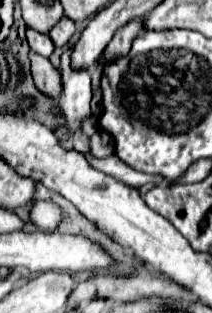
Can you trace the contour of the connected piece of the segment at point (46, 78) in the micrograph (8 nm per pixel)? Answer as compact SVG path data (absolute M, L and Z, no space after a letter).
M29 53L29 59L31 59L31 73L33 73L33 79L35 79L35 87L43 95L47 95L51 99L59 99L61 91L63 91L61 73L45 57Z

